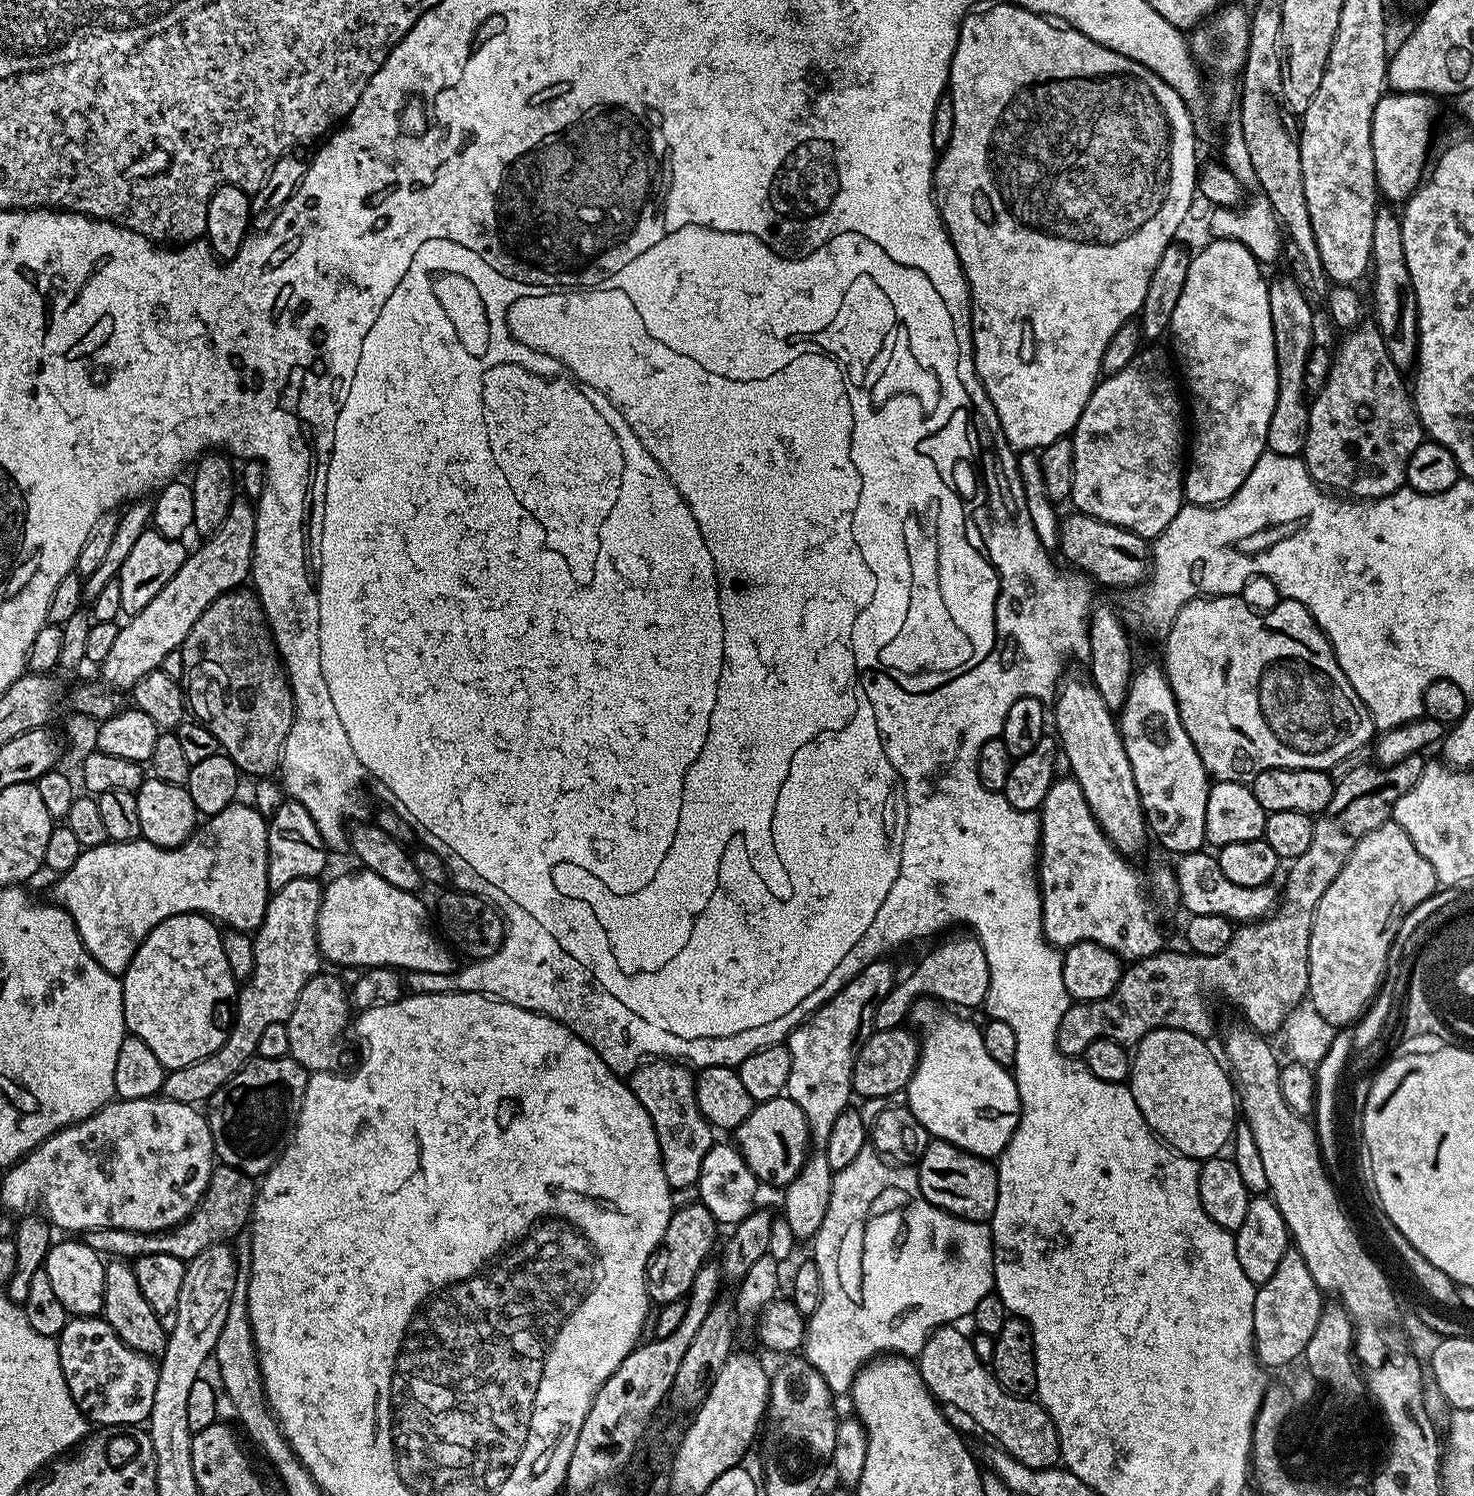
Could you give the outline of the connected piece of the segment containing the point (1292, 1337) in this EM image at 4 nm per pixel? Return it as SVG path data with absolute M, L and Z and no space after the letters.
M1295 1250L1282 1254L1270 1282L1259 1285L1254 1298L1254 1334L1256 1359L1265 1369L1280 1368L1291 1360L1299 1361L1306 1350L1306 1342L1318 1327L1318 1318L1324 1305L1322 1289L1314 1282L1306 1258Z

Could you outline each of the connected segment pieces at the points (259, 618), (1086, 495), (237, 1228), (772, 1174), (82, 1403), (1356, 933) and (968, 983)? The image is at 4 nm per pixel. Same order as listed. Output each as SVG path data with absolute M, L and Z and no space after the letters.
M235 590L223 593L217 597L208 608L201 611L200 617L194 622L193 628L186 634L184 643L178 649L182 654L182 662L184 663L184 679L182 684L186 689L186 699L191 715L195 717L199 723L204 724L206 730L210 730L210 734L214 734L214 738L218 738L223 755L230 757L245 777L268 778L279 769L280 758L284 755L286 734L290 734L290 726L292 725L294 715L292 685L288 683L288 677L282 667L282 661L274 647L270 629L264 618L264 609L260 607L260 599L256 597L255 591L244 591L245 590Z
M1160 346L1141 347L1136 356L1122 366L1122 370L1104 376L1090 394L1086 410L1082 410L1076 427L1070 433L1074 446L1071 507L1102 522L1130 530L1149 542L1160 536L1170 522L1174 522L1178 510L1186 503L1186 404L1180 401L1182 388L1169 349L1156 347Z
M217 1163L210 1174L210 1182L198 1202L198 1206L181 1224L175 1224L166 1232L135 1232L121 1228L89 1228L82 1239L108 1258L123 1258L129 1262L138 1256L150 1254L170 1254L185 1262L194 1259L202 1250L215 1244L235 1241L239 1232L249 1227L252 1207L256 1205L258 1184L253 1177L246 1175L229 1164Z
M787 1094L759 1101L750 1116L734 1130L734 1143L742 1158L761 1185L787 1188L800 1172L804 1158L810 1151L806 1114Z
M103 1315L72 1316L56 1345L70 1398L89 1422L119 1429L120 1424L140 1426L147 1421L154 1406L154 1390L158 1390L157 1361L126 1346Z
M1395 822L1378 826L1378 830L1370 830L1370 834L1354 846L1338 878L1334 878L1326 894L1322 894L1322 902L1318 902L1310 930L1307 999L1335 1029L1343 1029L1343 1024L1355 1025L1367 1012L1368 1005L1380 988L1380 981L1386 975L1384 967L1388 964L1388 952L1393 951L1392 943L1398 930L1406 924L1406 917L1412 913L1414 906L1430 898L1437 888L1434 866L1418 854L1418 846L1410 842L1410 834L1406 834L1402 826Z
M967 935L952 936L949 940L942 941L933 952L926 953L917 962L916 969L905 980L904 977L897 979L886 998L878 1002L878 1010L874 1010L875 1031L901 1027L909 1019L913 1004L925 998L931 998L956 1010L979 1009L983 1005L990 990L990 966L986 966L986 950L982 950L980 941L975 935Z

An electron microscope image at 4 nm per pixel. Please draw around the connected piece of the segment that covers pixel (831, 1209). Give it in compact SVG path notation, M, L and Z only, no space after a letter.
M864 1147L860 1154L845 1169L837 1171L832 1178L832 1193L830 1194L830 1206L826 1206L826 1218L822 1218L822 1226L816 1231L811 1241L811 1259L816 1261L818 1274L822 1278L822 1298L818 1310L807 1317L804 1330L804 1343L802 1345L802 1356L826 1378L829 1390L834 1394L851 1393L852 1383L860 1369L869 1360L875 1360L885 1354L895 1354L909 1358L919 1357L926 1338L935 1328L960 1322L963 1318L971 1317L974 1306L982 1302L993 1291L996 1279L994 1278L994 1258L992 1257L992 1229L987 1223L974 1220L963 1220L960 1216L951 1216L942 1211L938 1206L926 1202L926 1198L920 1189L920 1179L916 1168L912 1166L901 1166L891 1163L872 1151L871 1147Z

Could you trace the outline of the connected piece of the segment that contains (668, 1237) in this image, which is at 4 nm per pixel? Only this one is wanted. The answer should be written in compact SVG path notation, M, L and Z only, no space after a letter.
M699 1202L684 1204L673 1211L659 1246L648 1261L646 1290L653 1305L663 1306L675 1300L684 1300L694 1286L694 1278L704 1264L709 1263L712 1247L716 1244L718 1225L714 1214Z

